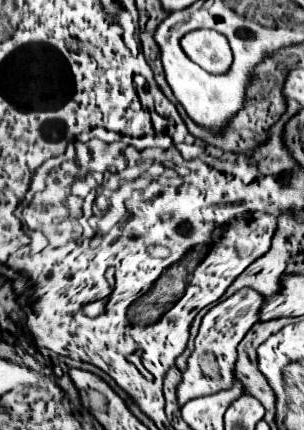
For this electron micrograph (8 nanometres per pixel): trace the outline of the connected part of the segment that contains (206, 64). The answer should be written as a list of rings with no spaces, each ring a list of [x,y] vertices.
[[[192,30],[182,40],[186,56],[210,74],[226,74],[232,66],[232,48],[228,38],[216,30]]]

